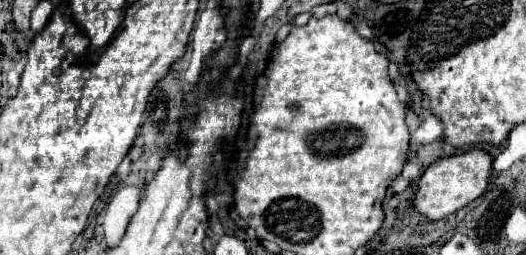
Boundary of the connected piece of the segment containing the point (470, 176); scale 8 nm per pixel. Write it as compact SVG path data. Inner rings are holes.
M472 148L464 154L448 156L430 164L428 170L422 174L422 178L418 180L418 188L412 198L414 208L428 220L442 220L458 212L484 192L484 186L488 186L490 178L490 166L492 166L490 154L486 154L480 148Z

